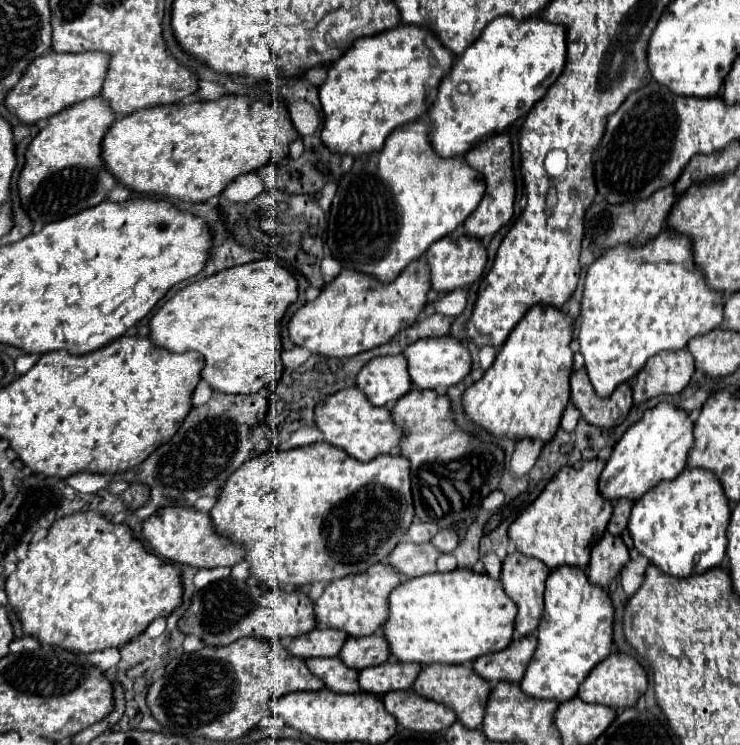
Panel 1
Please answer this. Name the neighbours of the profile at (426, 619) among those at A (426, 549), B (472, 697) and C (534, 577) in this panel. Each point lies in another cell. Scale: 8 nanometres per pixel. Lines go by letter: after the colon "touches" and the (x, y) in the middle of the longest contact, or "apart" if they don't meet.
A: touches (419, 576)
B: touches (447, 664)
C: touches (511, 600)

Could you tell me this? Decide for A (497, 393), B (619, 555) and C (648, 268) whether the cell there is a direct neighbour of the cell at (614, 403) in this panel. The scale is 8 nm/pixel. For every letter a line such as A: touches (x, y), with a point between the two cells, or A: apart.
A: touches (569, 386)
B: apart
C: touches (593, 387)

